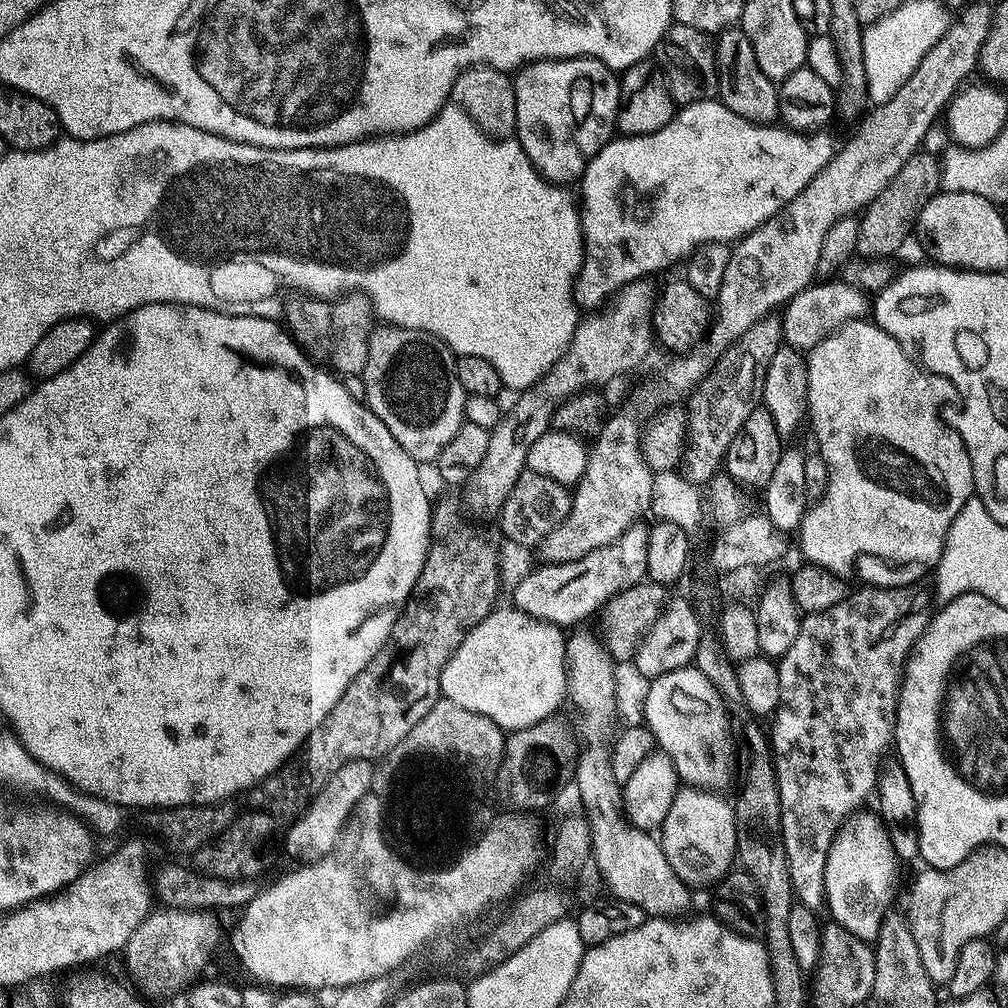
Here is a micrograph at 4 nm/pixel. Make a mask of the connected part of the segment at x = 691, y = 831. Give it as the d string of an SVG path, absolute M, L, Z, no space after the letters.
M684 786L677 791L672 800L670 810L663 824L658 829L658 839L662 846L662 854L666 854L666 862L670 862L670 870L678 874L678 878L689 886L709 884L715 886L733 871L736 855L736 809L731 803L724 801L723 795L702 788Z

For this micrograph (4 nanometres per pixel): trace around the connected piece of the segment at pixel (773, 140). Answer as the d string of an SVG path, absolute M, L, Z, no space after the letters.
M719 99L703 100L697 104L683 105L673 116L672 120L662 130L651 132L645 136L621 135L608 141L602 150L593 160L588 161L584 175L578 181L580 196L578 192L578 207L580 209L580 234L584 245L584 262L580 265L580 275L578 277L578 288L582 293L589 292L596 296L601 292L604 298L611 298L619 288L626 287L630 282L651 277L651 272L660 272L663 268L668 268L671 264L683 261L692 255L702 244L709 244L714 240L725 242L739 241L740 237L747 236L762 222L766 222L770 217L776 216L790 203L803 188L817 176L825 166L832 161L834 155L834 143L828 137L827 131L821 130L808 134L799 134L789 130L784 126L765 126L762 124L752 124L746 118L738 118L734 110L730 110L726 105L721 104Z

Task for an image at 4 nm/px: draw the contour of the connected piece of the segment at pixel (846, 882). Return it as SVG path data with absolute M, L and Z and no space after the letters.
M856 810L845 820L844 825L836 833L830 846L830 854L826 858L826 874L824 875L824 898L827 911L832 911L831 919L841 924L850 934L860 940L875 941L878 930L889 915L888 907L896 896L896 887L900 884L900 867L902 861L896 855L892 845L892 833L875 811Z

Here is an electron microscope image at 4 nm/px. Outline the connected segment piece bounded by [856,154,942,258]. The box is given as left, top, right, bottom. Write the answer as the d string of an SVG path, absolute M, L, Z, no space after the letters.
M917 154L912 156L902 166L902 170L898 170L898 174L894 174L894 178L886 186L886 190L882 190L882 194L878 194L878 198L874 198L874 202L868 204L859 217L860 233L856 250L861 257L895 257L894 254L903 246L904 239L913 235L916 219L919 218L920 211L924 209L926 202L930 202L930 198L934 198L937 192L941 191L941 163L939 155Z

